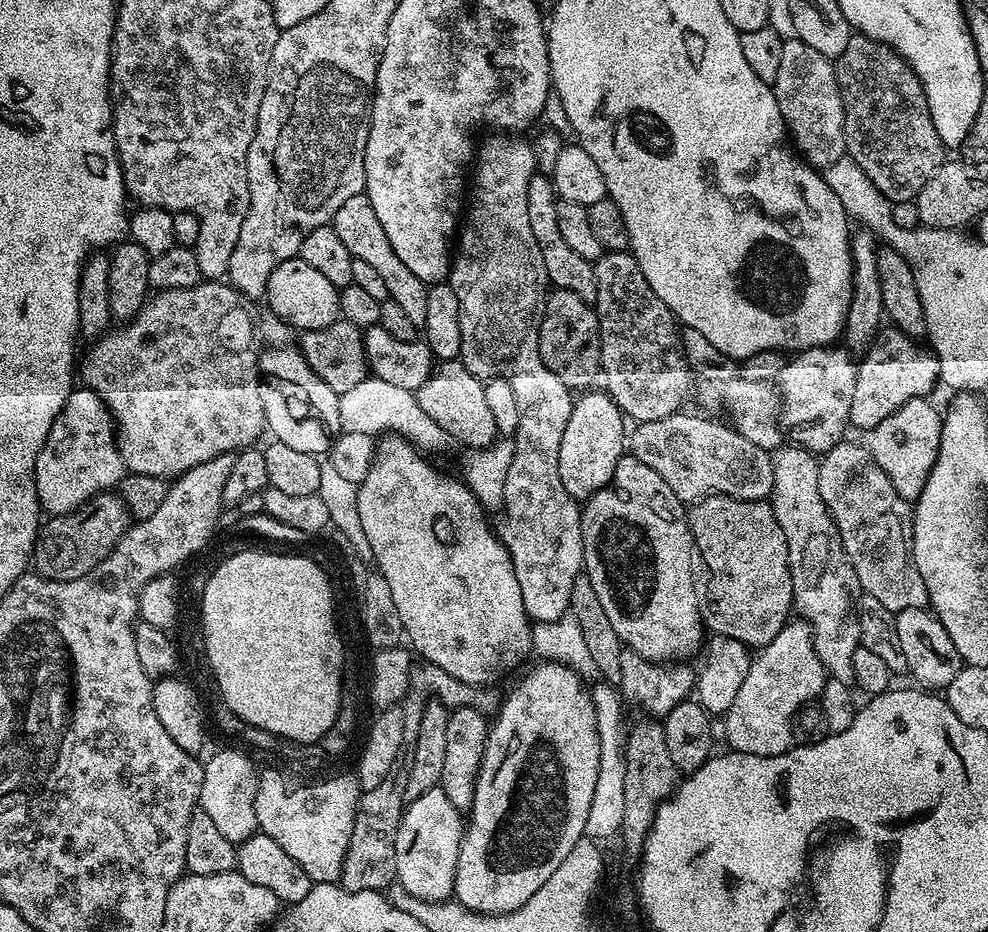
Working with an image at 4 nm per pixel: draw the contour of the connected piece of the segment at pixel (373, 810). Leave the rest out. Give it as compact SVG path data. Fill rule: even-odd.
M395 775L388 776L374 790L361 791L356 807L354 830L350 834L350 846L342 862L342 874L339 885L347 892L384 892L392 887L396 880L396 855L394 842L398 838L400 818L404 815L406 801L401 785Z

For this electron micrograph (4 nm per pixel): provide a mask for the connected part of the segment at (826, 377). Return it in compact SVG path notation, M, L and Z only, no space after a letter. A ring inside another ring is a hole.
M843 346L805 348L803 352L785 359L782 370L775 378L774 387L778 393L780 423L789 441L813 454L823 454L845 439L844 431L849 431L850 428L848 419L850 406L854 402L857 367L857 361Z

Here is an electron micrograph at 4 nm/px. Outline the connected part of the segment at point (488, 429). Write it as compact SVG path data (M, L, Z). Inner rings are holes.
M458 358L441 360L433 367L432 376L416 392L418 406L442 426L442 430L453 441L465 444L468 450L491 448L496 436L496 416L484 397L485 381L478 379Z

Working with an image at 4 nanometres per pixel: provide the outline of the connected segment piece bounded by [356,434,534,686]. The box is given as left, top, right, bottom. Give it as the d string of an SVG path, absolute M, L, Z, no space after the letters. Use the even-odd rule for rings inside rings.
M395 434L385 435L377 443L370 474L356 490L358 518L362 518L362 530L366 530L370 550L374 550L378 574L390 586L411 651L421 661L446 670L458 682L489 686L534 652L533 625L522 602L522 586L518 586L506 546L484 517L486 509L480 499L463 479L439 472L420 455L417 445Z

